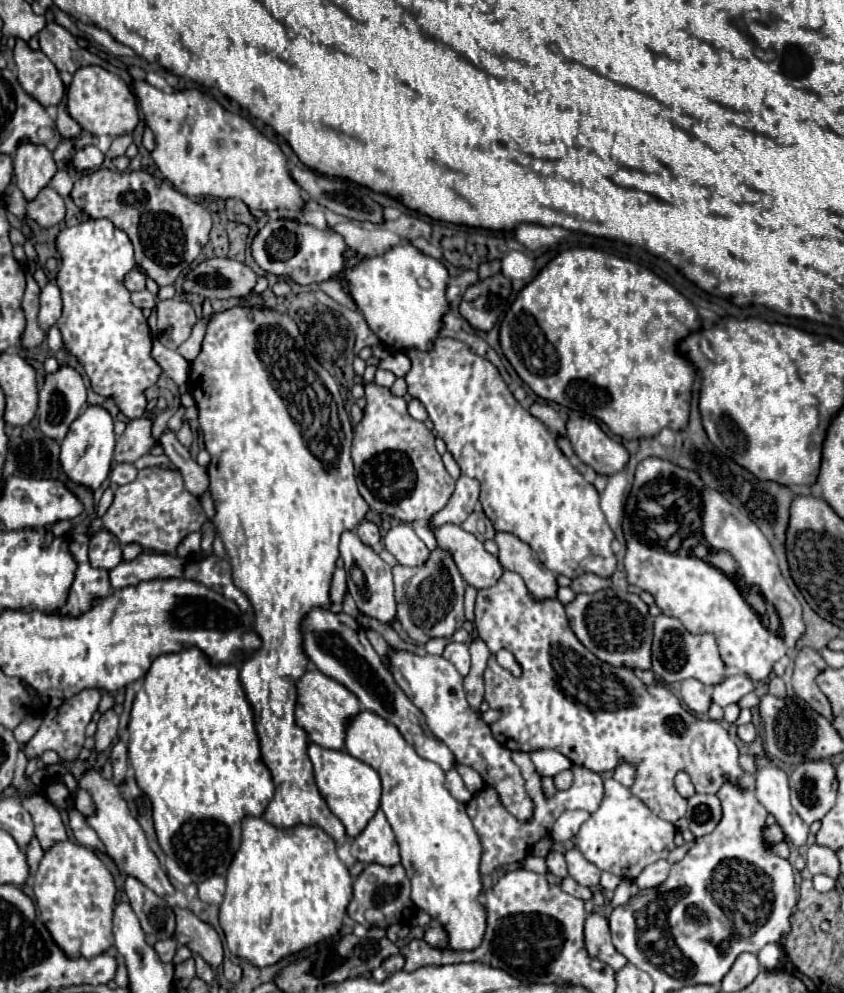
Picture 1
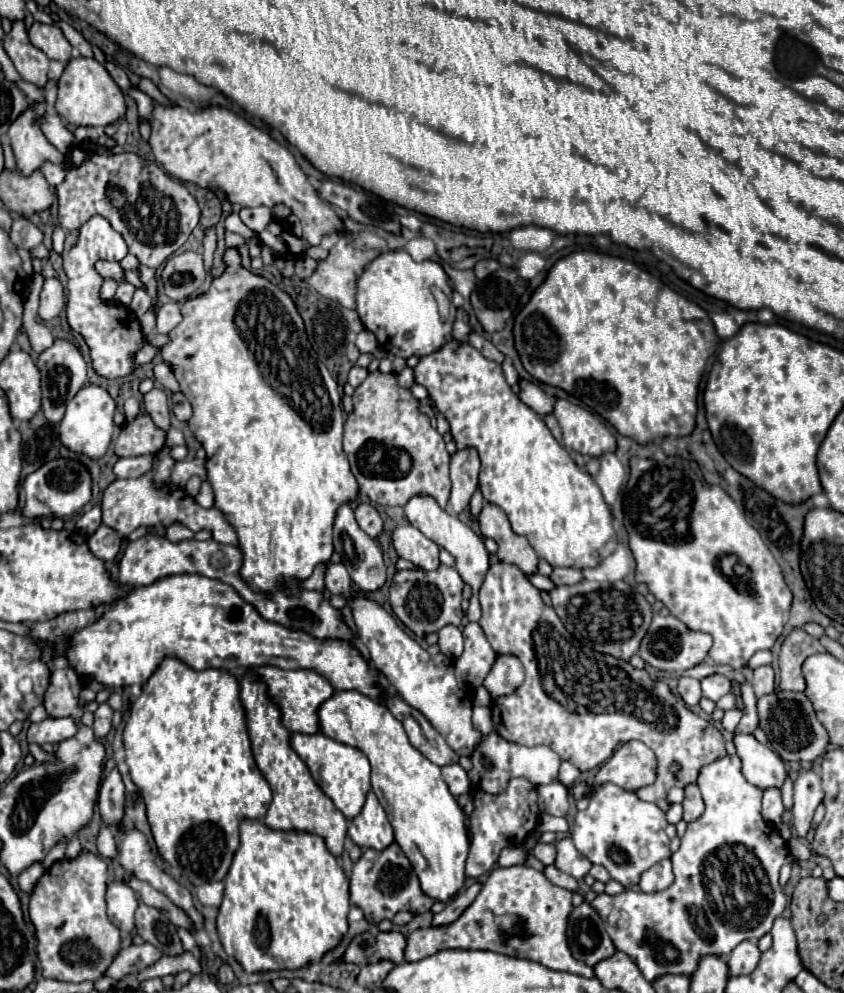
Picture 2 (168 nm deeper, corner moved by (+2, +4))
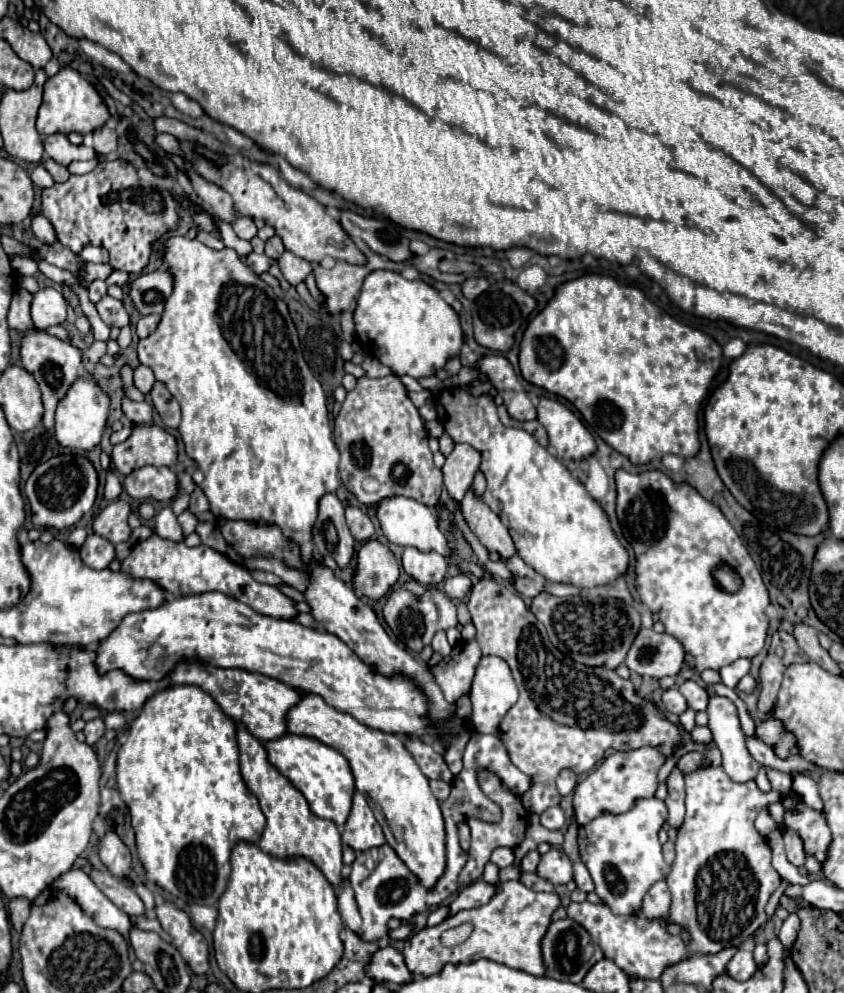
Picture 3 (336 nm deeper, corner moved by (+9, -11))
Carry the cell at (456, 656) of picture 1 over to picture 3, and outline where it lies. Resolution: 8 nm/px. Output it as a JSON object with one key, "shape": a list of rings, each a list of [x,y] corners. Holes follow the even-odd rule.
{"shape":[[[437,631],[437,633],[435,633],[435,637],[433,637],[433,641],[431,641],[431,647],[433,647],[433,651],[441,653],[443,657],[447,657],[447,655],[451,653],[451,645],[447,643],[447,637],[445,637],[443,631]]]}

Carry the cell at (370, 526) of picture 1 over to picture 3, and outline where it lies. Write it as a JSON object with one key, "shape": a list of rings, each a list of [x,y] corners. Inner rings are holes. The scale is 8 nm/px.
{"shape":[[[347,507],[345,515],[347,515],[347,525],[351,529],[351,535],[357,541],[363,543],[363,541],[367,541],[375,533],[375,527],[373,527],[371,519],[359,507]]]}

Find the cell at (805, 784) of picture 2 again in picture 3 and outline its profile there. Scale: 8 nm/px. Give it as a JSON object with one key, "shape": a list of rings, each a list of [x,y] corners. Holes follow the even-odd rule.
{"shape":[[[785,831],[783,839],[785,839],[785,851],[787,851],[789,863],[793,863],[795,867],[803,867],[803,863],[805,863],[805,851],[803,851],[801,839],[793,831]]]}

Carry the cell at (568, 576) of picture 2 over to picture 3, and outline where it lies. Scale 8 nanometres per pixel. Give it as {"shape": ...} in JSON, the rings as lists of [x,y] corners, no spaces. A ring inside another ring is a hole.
{"shape":[[[517,575],[511,577],[511,585],[525,599],[533,599],[535,595],[539,595],[543,591],[543,583],[545,583],[543,577],[541,579],[529,579],[529,577],[517,577]]]}

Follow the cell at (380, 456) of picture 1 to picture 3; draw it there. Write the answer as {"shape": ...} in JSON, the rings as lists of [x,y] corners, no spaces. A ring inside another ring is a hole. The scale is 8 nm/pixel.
{"shape":[[[387,375],[383,379],[361,377],[353,391],[347,393],[343,401],[341,413],[335,419],[335,443],[341,453],[339,475],[343,485],[365,505],[375,507],[379,499],[387,495],[407,495],[419,503],[435,507],[439,503],[439,495],[443,485],[441,469],[433,465],[433,453],[427,445],[427,431],[423,427],[423,419],[417,407],[407,397],[407,389],[397,375]]]}

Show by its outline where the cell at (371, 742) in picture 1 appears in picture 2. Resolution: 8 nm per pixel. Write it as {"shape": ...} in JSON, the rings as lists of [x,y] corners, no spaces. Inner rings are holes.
{"shape":[[[358,690],[334,692],[334,696],[326,700],[326,704],[322,704],[322,708],[318,710],[318,716],[320,716],[322,734],[326,734],[328,738],[340,744],[354,746],[368,756],[372,766],[372,790],[388,814],[388,820],[394,828],[394,840],[410,860],[420,880],[422,892],[436,902],[448,902],[464,886],[470,840],[468,840],[468,828],[466,828],[466,814],[456,802],[456,798],[450,794],[446,782],[442,780],[440,768],[432,764],[428,758],[424,758],[408,742],[408,736],[402,724],[390,714],[390,710],[382,702],[374,702],[372,698],[368,698]]]}

